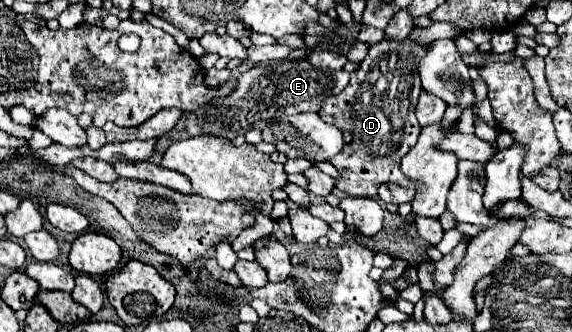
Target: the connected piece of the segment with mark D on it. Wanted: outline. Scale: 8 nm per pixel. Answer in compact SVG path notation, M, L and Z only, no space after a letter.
M411 38L405 42L377 42L369 48L359 68L351 72L347 88L323 102L319 110L321 118L327 124L337 126L345 140L343 152L331 162L341 174L341 180L337 180L335 186L345 194L373 198L377 186L385 182L417 188L417 182L409 182L409 178L401 174L401 158L415 146L421 130L421 126L417 126L417 118L413 118L413 110L421 94L417 62L429 46L431 44L419 44Z

